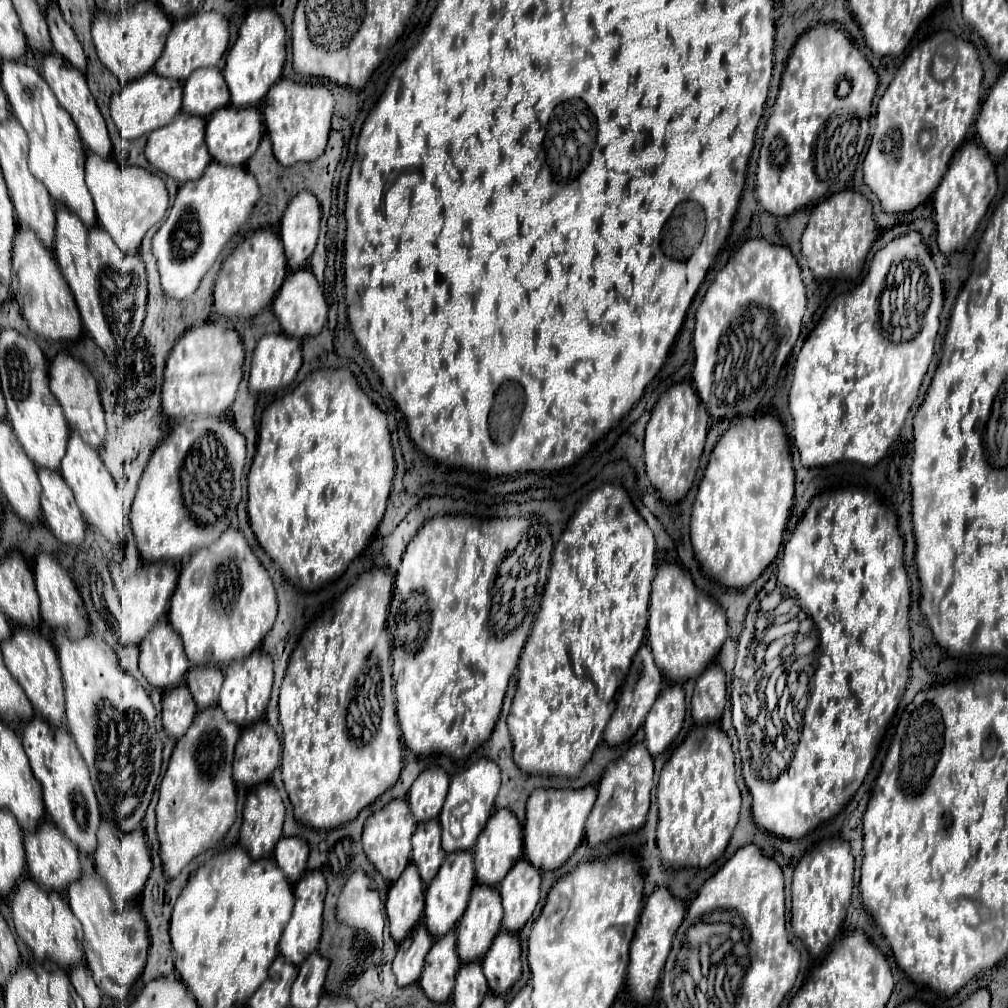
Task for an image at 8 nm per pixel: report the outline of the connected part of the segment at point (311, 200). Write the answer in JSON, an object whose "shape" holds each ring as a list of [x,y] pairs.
{"shape":[[[310,193],[294,197],[280,223],[280,239],[286,251],[288,267],[302,269],[314,255],[320,231],[320,203]]]}

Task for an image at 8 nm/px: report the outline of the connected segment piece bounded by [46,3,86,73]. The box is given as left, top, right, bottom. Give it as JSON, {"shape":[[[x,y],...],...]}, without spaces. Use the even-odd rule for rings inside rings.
{"shape":[[[56,3],[46,11],[46,19],[48,19],[48,29],[50,29],[50,37],[56,53],[62,55],[68,63],[72,63],[72,67],[86,73],[86,57],[84,57],[82,45],[78,43],[70,25],[64,21]]]}

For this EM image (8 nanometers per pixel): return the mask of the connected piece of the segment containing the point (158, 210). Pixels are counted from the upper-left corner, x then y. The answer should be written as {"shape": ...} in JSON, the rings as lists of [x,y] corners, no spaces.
{"shape":[[[94,153],[86,157],[86,185],[94,199],[98,225],[112,235],[114,243],[124,255],[136,253],[146,231],[164,219],[168,209],[168,191],[160,177],[142,167],[122,169],[112,159],[102,159]]]}

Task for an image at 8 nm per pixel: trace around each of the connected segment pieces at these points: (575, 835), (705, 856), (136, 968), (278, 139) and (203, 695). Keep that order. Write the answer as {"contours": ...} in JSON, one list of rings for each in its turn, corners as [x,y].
{"contours":[[[[594,787],[582,789],[538,789],[530,795],[524,823],[524,855],[540,871],[562,867],[584,839],[584,823],[594,805]]],[[[718,725],[694,727],[686,737],[686,741],[678,749],[674,749],[672,757],[668,759],[660,775],[658,811],[660,811],[660,821],[658,821],[656,837],[658,837],[660,861],[664,869],[674,869],[674,871],[684,867],[706,869],[724,853],[732,837],[732,831],[738,823],[740,789],[734,777],[734,753],[730,747],[730,739]]],[[[96,871],[84,873],[78,883],[72,883],[68,887],[68,905],[72,913],[78,917],[78,921],[82,923],[86,965],[90,967],[100,991],[114,999],[126,999],[130,987],[140,977],[146,965],[146,955],[150,947],[148,929],[140,909],[120,913],[114,907],[114,901],[110,899],[106,885],[96,875]]],[[[288,79],[278,81],[264,99],[264,121],[272,139],[274,157],[284,167],[292,167],[296,163],[312,163],[322,157],[330,135],[332,113],[334,97],[328,87],[298,85]]],[[[194,667],[188,671],[186,683],[190,687],[198,711],[218,703],[218,691],[222,687],[222,679],[224,677],[220,667]]]]}

